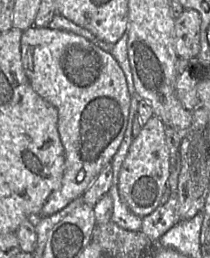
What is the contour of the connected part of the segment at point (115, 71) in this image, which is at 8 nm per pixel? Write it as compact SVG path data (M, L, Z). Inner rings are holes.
M32 26L21 36L21 59L33 90L56 108L57 130L64 148L64 172L60 187L43 204L39 216L50 216L81 197L102 168L111 163L127 127L131 96L124 72L110 52L72 32Z

